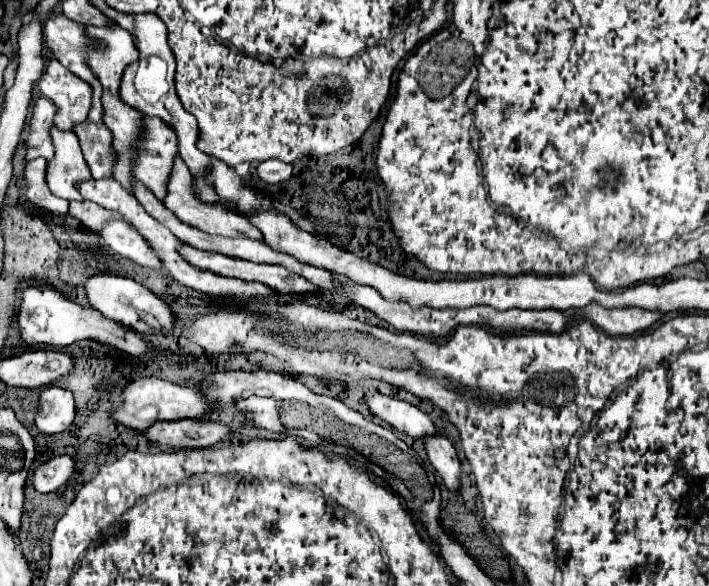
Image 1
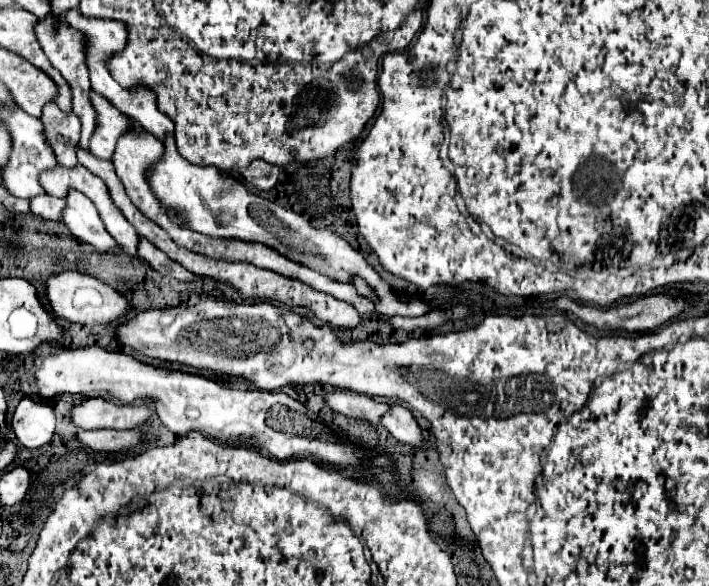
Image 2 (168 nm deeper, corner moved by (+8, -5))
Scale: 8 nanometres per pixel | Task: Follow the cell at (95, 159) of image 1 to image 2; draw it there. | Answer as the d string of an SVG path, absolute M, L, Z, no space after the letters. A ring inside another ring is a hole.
M51 103L43 105L41 123L45 129L47 145L53 145L57 163L63 167L75 167L77 165L75 145L79 141L81 131L79 117L75 117L75 113L65 113L55 103Z

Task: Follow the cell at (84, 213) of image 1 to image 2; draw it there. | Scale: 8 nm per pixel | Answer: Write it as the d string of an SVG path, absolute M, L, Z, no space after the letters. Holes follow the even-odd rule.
M51 195L31 197L29 205L31 205L33 215L47 219L47 221L57 221L61 217L61 211L63 211L63 199L51 197Z

